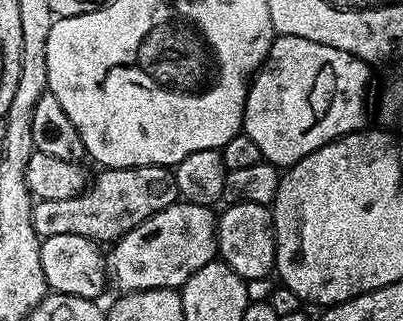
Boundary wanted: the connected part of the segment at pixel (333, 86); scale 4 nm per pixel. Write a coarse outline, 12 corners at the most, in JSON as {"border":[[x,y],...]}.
{"border":[[276,34],[242,134],[293,166],[364,130],[368,60]]}

